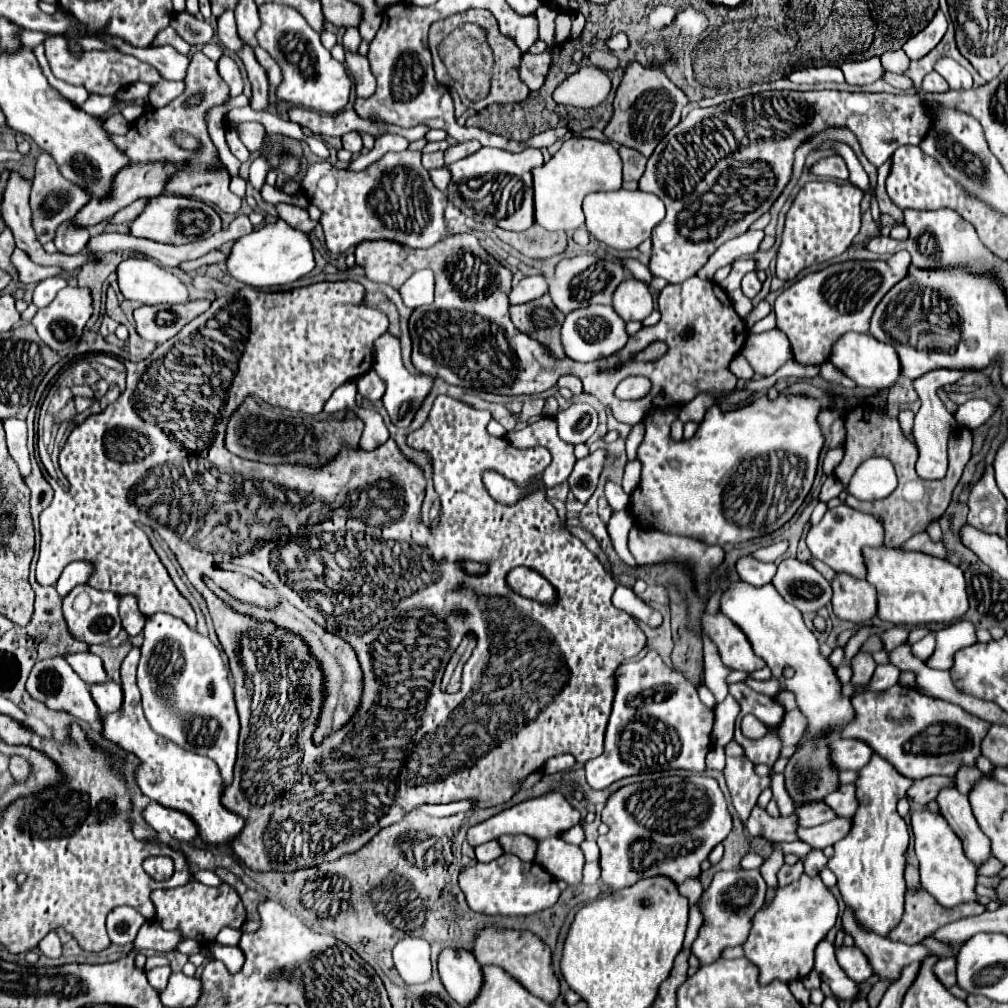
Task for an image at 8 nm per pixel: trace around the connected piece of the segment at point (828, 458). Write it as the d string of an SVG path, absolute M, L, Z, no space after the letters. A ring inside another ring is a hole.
M843 447L829 449L827 455L825 455L825 459L823 459L823 471L825 471L825 475L831 475L841 459L843 459Z

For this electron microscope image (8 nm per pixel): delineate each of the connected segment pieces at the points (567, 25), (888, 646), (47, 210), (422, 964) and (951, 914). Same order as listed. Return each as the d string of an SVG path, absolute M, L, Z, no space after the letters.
M559 13L555 17L555 27L557 27L555 39L557 39L557 43L563 43L569 37L569 31L571 31L571 17L567 13Z
M893 627L893 629L883 631L879 637L881 637L881 643L883 643L883 649L887 653L891 653L893 649L897 649L899 645L903 645L907 641L907 635L909 635L907 627Z
M41 153L39 161L37 161L37 169L35 169L35 179L33 179L33 187L31 187L31 223L35 229L35 235L41 243L53 241L53 231L57 229L59 223L63 223L65 219L71 219L79 213L79 209L89 201L89 195L85 195L85 191L81 191L81 187L67 183L67 179L63 179L57 171L57 165L49 159L49 155Z
M405 937L393 949L393 961L407 985L421 985L431 979L431 951L425 939Z
M919 889L917 895L913 891L907 891L905 895L905 915L897 929L893 929L891 939L901 941L901 943L917 943L921 937L933 935L939 927L953 923L963 917L979 915L983 913L985 907L981 903L963 903L961 907L945 909L941 907L927 891Z

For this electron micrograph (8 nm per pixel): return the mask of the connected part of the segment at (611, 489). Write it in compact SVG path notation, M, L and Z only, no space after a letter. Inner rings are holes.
M607 483L605 491L607 491L607 501L613 507L613 511L621 511L621 509L627 507L629 497L625 495L625 491L621 487L617 487L615 483Z

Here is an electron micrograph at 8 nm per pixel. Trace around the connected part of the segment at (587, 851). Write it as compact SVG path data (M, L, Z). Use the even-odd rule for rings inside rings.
M583 841L581 851L587 861L599 861L600 859L600 850L595 841Z

